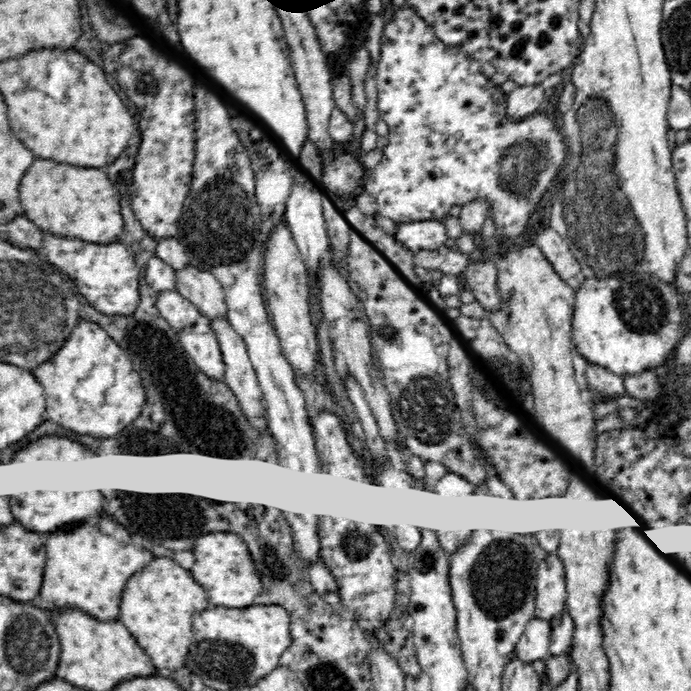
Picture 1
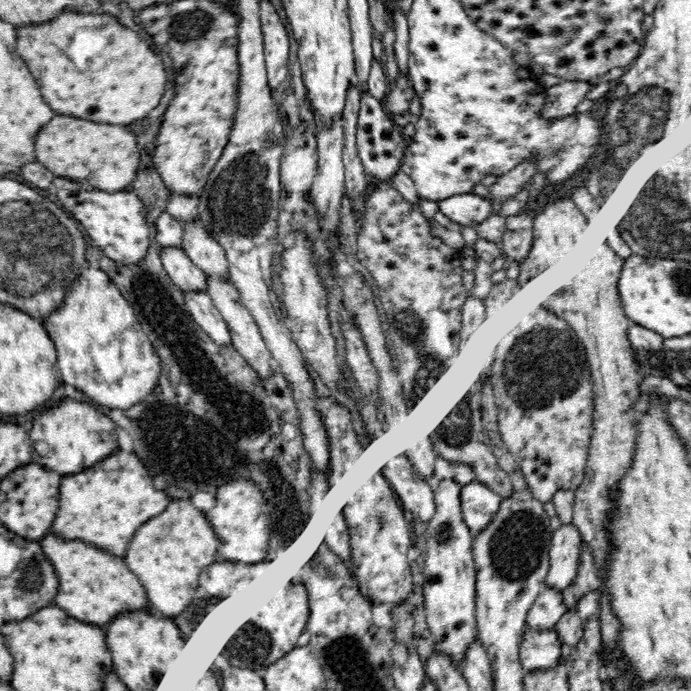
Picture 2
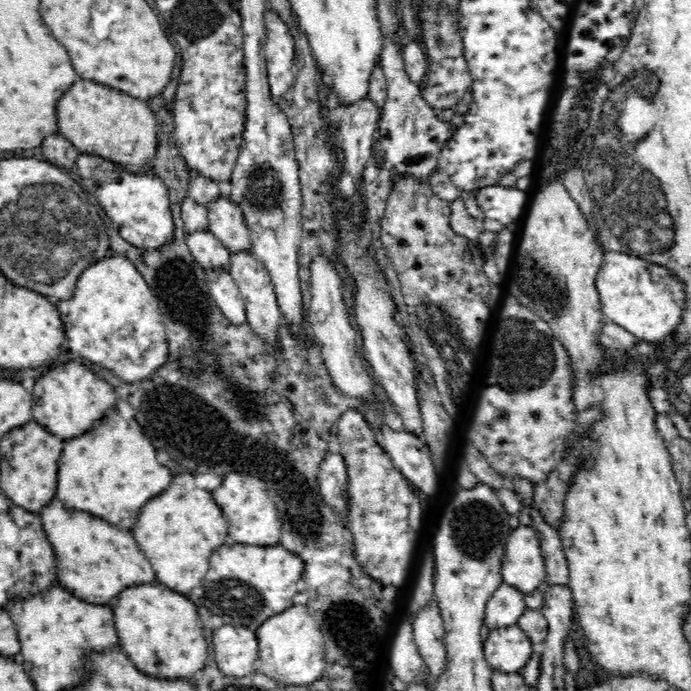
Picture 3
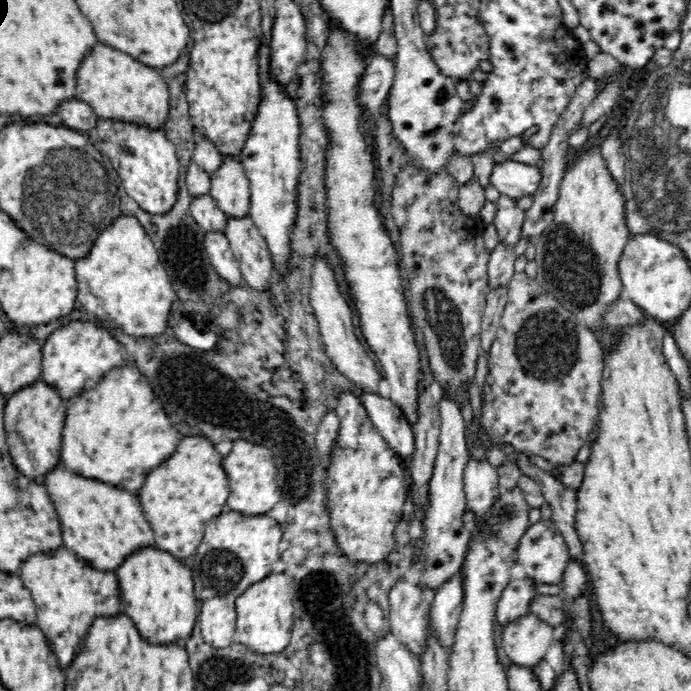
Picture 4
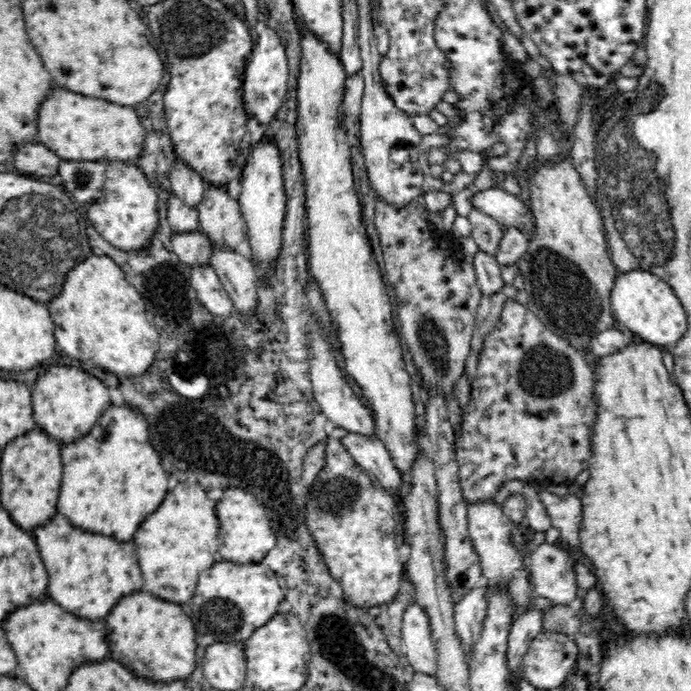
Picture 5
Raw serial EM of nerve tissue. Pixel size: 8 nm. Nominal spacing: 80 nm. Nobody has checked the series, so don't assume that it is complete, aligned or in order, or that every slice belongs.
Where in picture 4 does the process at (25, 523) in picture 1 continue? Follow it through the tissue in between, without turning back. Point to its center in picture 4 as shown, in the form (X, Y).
(76, 357)

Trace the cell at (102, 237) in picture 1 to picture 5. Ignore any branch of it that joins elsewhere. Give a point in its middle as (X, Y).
(81, 129)

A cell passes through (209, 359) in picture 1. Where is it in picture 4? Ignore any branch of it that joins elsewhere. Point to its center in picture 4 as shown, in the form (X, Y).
(222, 256)

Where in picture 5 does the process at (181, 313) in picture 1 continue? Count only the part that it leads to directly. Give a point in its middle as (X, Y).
(192, 248)

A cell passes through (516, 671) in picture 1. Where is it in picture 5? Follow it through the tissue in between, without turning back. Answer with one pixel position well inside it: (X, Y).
(551, 659)

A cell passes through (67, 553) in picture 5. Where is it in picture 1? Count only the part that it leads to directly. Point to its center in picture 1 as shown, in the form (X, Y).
(96, 656)

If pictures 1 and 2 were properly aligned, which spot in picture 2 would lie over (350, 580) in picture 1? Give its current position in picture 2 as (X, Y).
(370, 554)

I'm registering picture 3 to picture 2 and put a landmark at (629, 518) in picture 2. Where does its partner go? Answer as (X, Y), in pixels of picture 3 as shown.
(600, 525)

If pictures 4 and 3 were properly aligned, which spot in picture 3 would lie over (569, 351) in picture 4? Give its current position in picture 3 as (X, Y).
(542, 362)

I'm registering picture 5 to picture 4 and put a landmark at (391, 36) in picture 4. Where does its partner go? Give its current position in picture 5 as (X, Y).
(356, 68)

